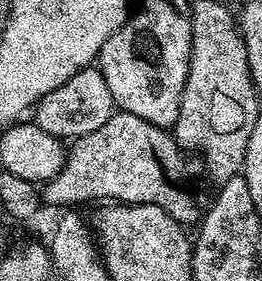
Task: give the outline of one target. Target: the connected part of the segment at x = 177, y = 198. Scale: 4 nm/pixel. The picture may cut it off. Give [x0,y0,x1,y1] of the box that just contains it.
[41,112,201,224]

